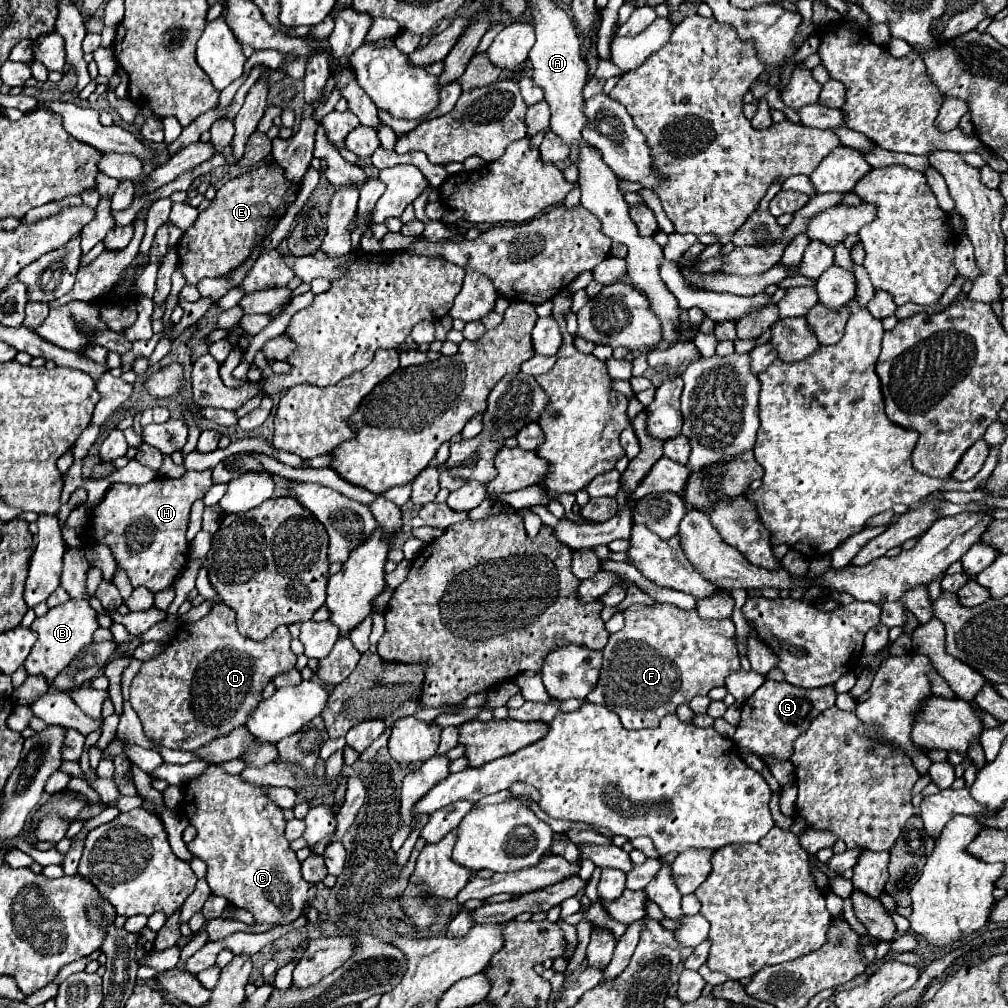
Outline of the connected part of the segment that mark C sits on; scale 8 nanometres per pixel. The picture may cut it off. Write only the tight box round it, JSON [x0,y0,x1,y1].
[182,765,316,925]

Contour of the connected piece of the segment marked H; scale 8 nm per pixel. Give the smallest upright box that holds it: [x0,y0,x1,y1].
[86,469,212,593]

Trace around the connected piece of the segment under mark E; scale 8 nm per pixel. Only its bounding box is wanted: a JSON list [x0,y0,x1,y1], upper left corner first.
[176,163,300,285]

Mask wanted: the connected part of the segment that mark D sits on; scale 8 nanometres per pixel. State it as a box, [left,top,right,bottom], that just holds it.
[130,603,294,751]

